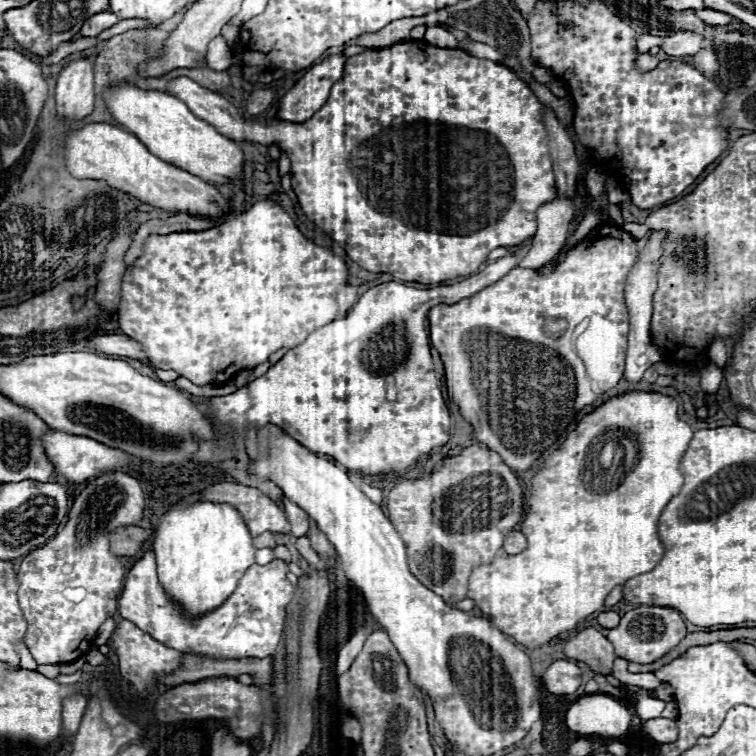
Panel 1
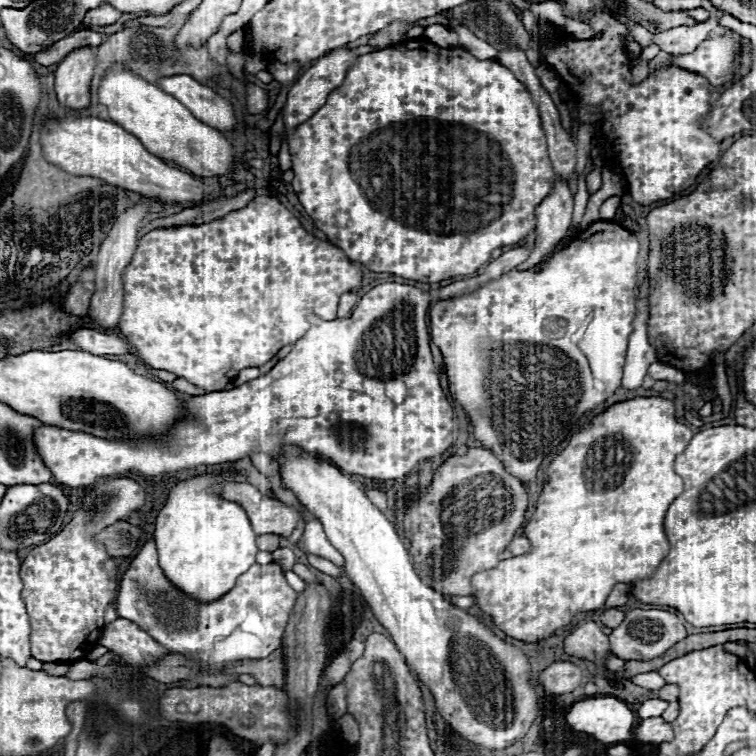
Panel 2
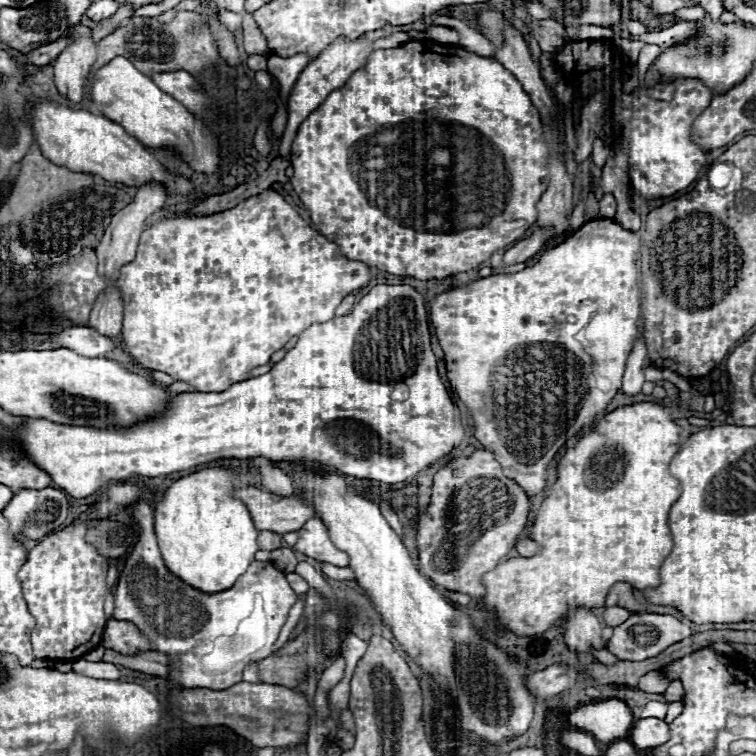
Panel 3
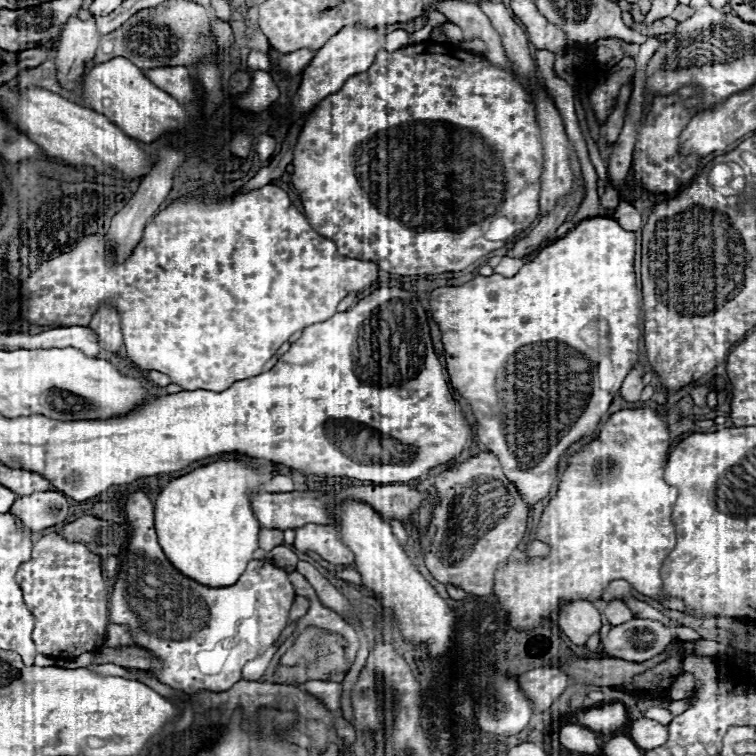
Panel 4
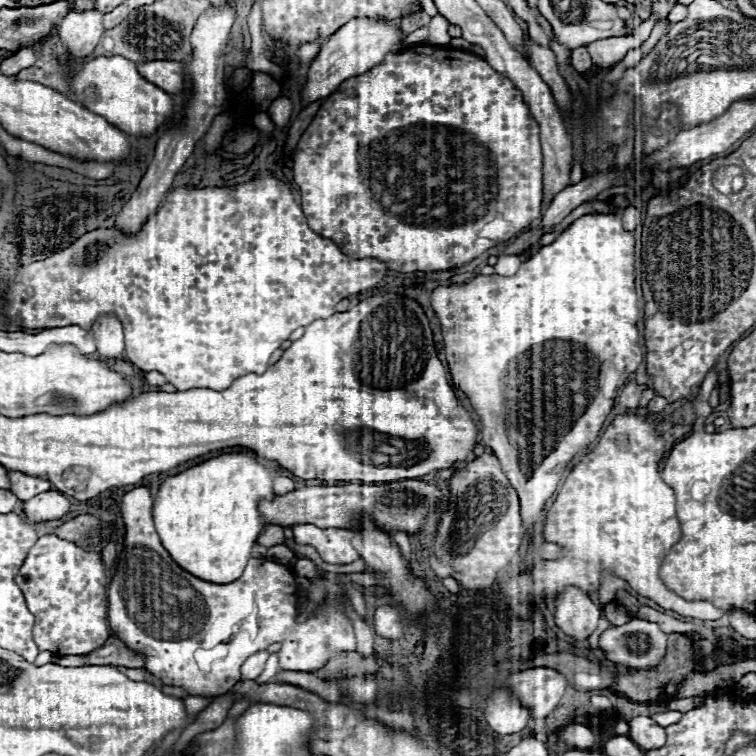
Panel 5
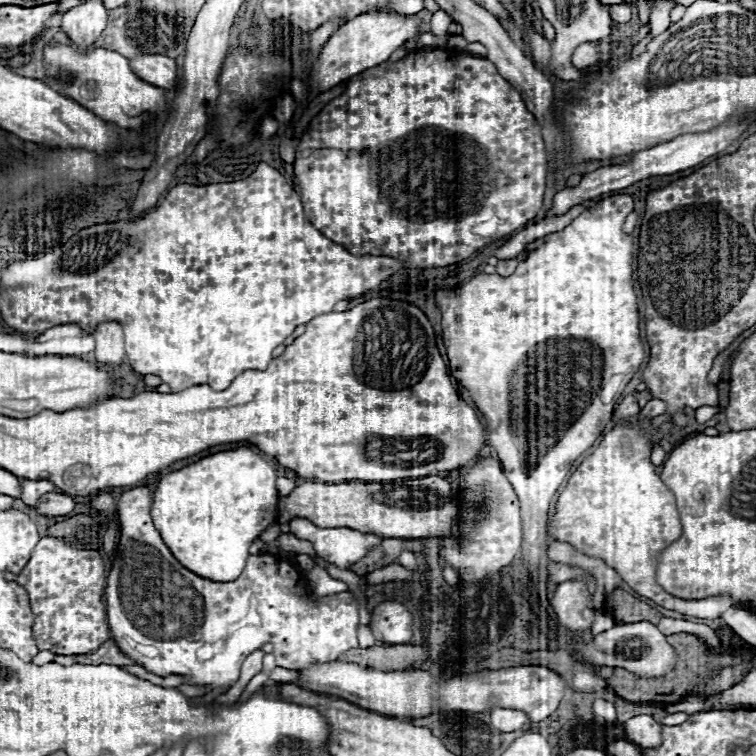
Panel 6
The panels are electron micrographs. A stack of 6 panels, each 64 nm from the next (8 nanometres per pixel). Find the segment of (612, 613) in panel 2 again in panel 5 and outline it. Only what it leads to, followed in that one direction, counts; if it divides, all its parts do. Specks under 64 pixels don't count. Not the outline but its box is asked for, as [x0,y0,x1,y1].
[604,600,632,626]

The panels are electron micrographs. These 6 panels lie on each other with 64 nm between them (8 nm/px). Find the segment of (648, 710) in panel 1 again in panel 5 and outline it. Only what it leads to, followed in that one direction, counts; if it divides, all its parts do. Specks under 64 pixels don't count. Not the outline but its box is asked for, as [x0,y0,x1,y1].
[650,710,682,728]

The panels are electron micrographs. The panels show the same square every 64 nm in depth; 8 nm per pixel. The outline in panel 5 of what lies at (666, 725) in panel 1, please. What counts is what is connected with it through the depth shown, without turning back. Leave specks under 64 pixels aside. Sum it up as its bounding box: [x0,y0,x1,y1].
[628,716,666,750]

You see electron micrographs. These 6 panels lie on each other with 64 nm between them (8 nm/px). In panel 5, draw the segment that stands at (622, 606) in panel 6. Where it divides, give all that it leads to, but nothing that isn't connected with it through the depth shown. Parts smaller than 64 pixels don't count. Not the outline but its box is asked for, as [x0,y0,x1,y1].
[616,592,640,616]

